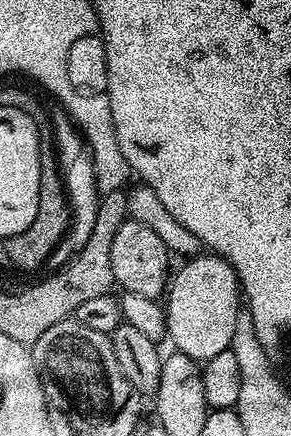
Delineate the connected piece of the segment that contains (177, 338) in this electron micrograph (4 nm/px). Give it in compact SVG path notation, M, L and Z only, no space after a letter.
M200 252L188 257L179 271L174 271L165 291L167 338L178 353L196 360L217 356L217 352L231 349L233 336L241 327L241 287L226 260L214 252Z

